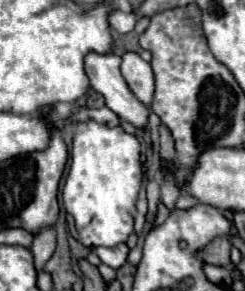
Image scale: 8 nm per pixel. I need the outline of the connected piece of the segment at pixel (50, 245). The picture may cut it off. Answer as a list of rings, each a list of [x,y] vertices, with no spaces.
[[[52,226],[42,228],[34,240],[32,240],[32,254],[34,254],[34,266],[40,272],[42,266],[46,264],[46,260],[52,256],[56,248],[56,230]]]

